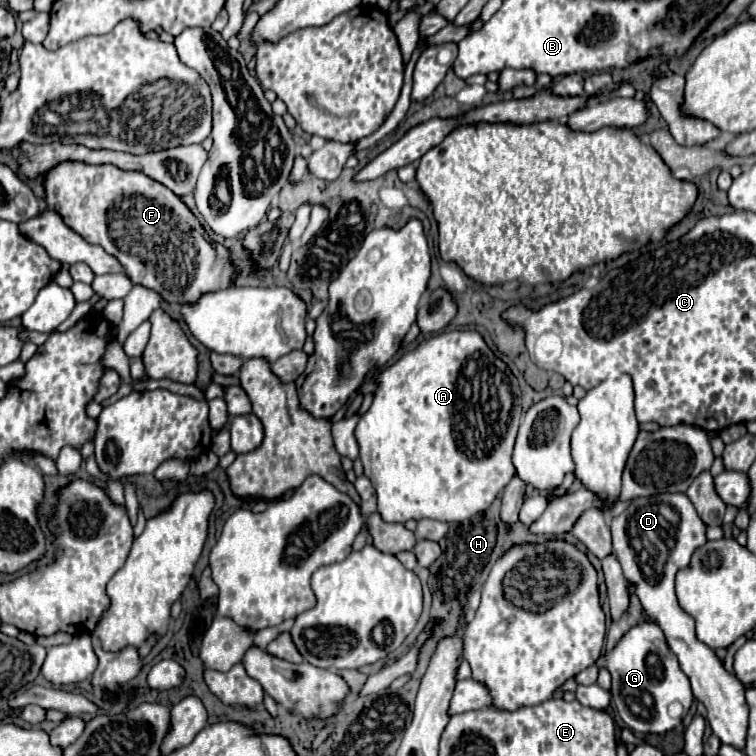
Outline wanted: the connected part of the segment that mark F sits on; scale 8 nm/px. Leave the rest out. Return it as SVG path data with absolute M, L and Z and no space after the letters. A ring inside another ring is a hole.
M82 161L58 163L44 179L46 207L62 217L70 229L92 245L100 245L106 253L120 259L132 283L156 289L168 303L196 301L206 291L230 285L234 269L228 265L228 251L208 241L198 219L188 207L164 185L138 171L124 171L116 165L86 165Z

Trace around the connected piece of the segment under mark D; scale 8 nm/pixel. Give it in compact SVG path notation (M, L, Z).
M660 493L634 499L622 515L612 519L610 531L614 553L620 559L626 581L634 585L634 593L638 595L644 613L664 631L668 647L676 653L680 669L692 683L694 697L708 709L708 721L714 735L718 735L722 743L744 749L750 715L744 695L746 687L734 677L734 673L726 671L714 649L698 641L694 619L678 605L674 593L674 577L678 569L686 569L694 551L708 541L706 523L698 517L686 493Z

